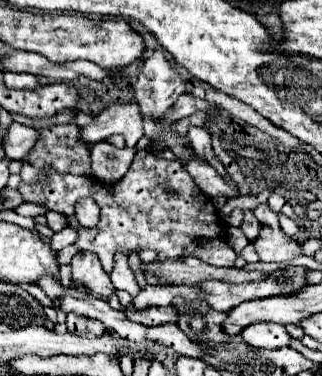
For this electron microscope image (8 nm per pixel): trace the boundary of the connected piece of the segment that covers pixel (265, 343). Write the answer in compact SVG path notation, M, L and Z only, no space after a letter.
M254 323L248 325L240 335L248 345L258 349L280 349L290 343L290 335L286 327L276 323Z

